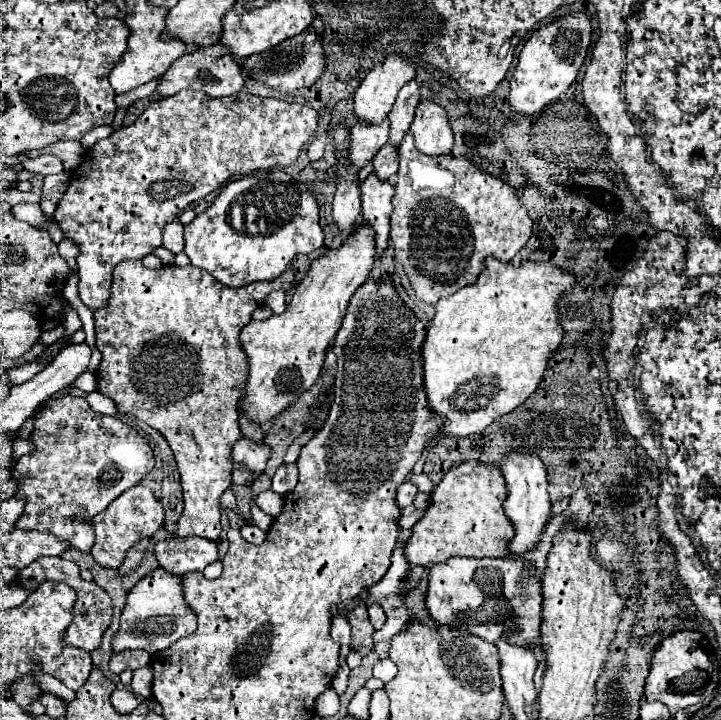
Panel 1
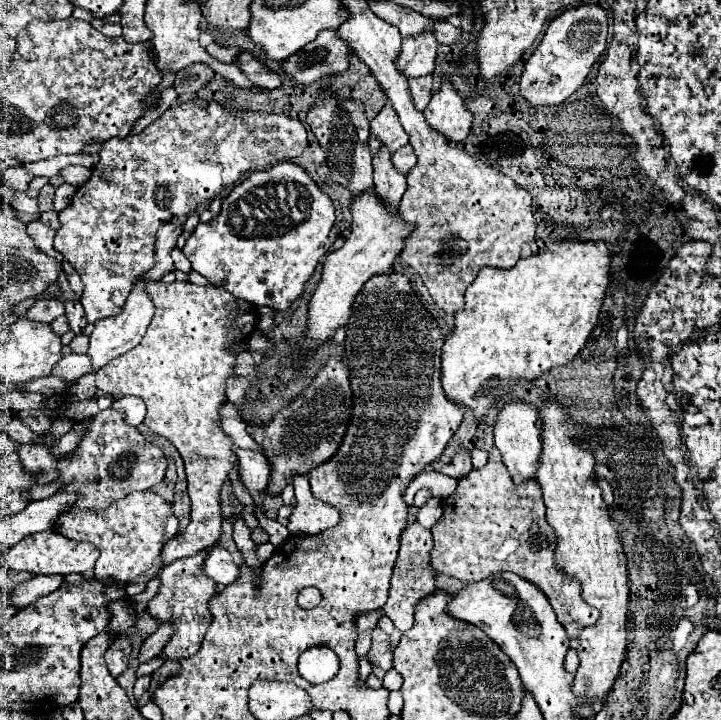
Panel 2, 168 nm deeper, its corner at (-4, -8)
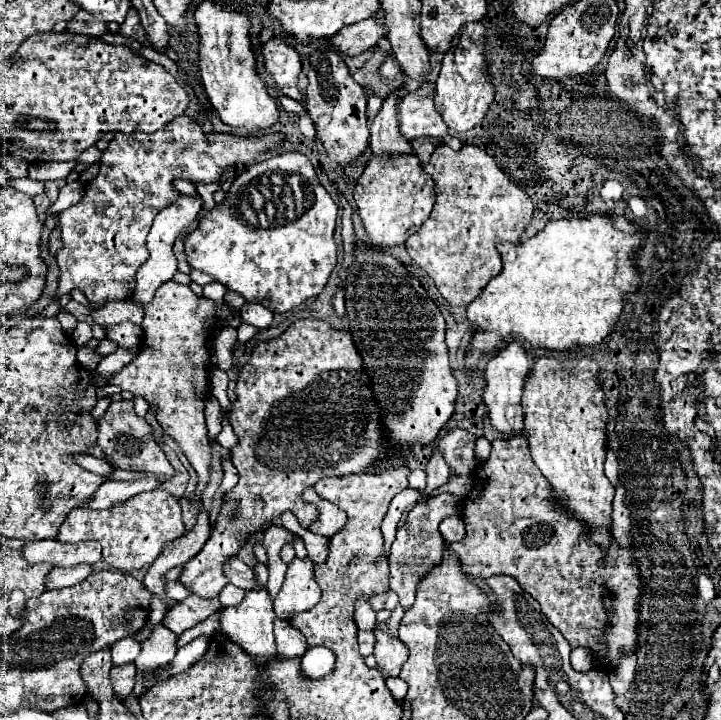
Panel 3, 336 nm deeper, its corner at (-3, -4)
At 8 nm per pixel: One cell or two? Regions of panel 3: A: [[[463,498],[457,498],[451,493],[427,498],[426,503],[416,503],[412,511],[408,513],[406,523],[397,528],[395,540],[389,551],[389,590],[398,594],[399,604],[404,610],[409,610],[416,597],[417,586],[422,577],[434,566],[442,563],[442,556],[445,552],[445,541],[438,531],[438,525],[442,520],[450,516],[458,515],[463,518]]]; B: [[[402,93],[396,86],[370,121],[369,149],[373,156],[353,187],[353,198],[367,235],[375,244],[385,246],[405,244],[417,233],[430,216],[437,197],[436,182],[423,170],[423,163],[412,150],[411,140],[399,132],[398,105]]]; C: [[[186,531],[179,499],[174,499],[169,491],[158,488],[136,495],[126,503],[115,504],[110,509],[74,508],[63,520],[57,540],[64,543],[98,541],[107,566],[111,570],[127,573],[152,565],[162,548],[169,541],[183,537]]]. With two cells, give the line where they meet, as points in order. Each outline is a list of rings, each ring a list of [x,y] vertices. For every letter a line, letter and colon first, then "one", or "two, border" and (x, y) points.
A: one
B: two, border (412, 152), (390, 155), (388, 157), (383, 157), (380, 154), (373, 155)
C: one

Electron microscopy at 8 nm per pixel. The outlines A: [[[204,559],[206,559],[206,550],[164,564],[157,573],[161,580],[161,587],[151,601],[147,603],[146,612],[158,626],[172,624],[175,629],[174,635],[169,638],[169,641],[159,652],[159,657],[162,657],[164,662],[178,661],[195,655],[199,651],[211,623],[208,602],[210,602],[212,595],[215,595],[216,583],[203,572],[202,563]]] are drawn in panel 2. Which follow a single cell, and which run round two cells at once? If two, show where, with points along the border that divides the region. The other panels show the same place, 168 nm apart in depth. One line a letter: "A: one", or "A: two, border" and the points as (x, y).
A: one

